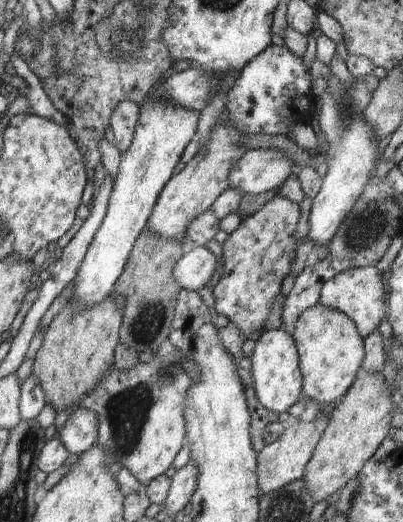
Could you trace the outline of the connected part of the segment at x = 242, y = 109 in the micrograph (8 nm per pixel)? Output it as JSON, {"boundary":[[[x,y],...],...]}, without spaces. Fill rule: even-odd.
{"boundary":[[[270,44],[262,53],[254,56],[244,66],[235,84],[226,93],[226,109],[231,115],[235,126],[246,135],[250,134],[284,134],[296,124],[294,115],[310,115],[309,103],[311,102],[311,74],[310,69],[302,65],[302,58],[290,53],[290,50]]]}

